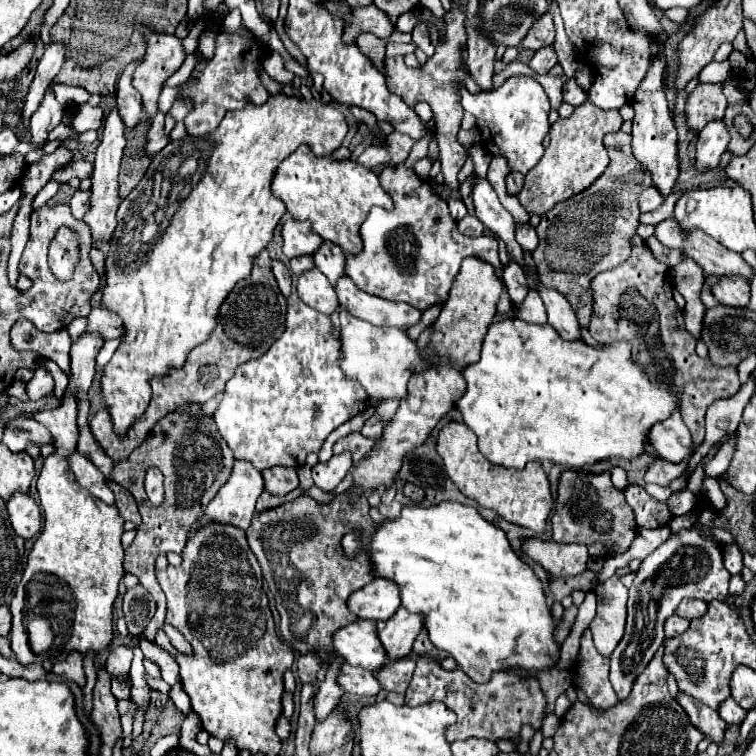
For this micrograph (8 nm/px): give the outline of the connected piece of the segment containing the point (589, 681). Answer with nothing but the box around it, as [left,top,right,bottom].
[574,629,618,707]

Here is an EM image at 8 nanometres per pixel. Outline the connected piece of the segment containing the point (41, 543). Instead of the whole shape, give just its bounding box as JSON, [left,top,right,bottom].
[10,335,124,665]

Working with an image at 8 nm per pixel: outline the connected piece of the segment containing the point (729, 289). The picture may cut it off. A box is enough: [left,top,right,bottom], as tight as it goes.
[714,276,751,307]

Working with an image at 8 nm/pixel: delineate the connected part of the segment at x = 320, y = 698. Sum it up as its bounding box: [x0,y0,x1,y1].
[314,653,342,721]

